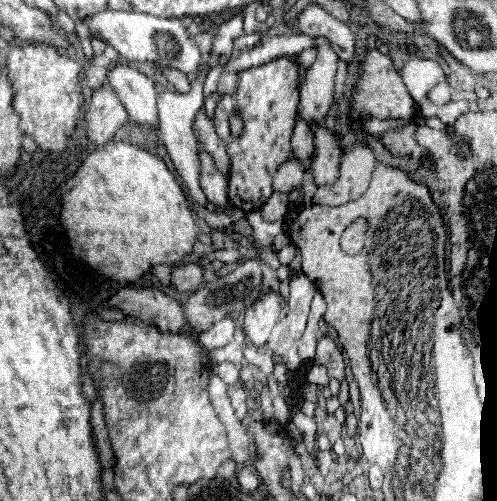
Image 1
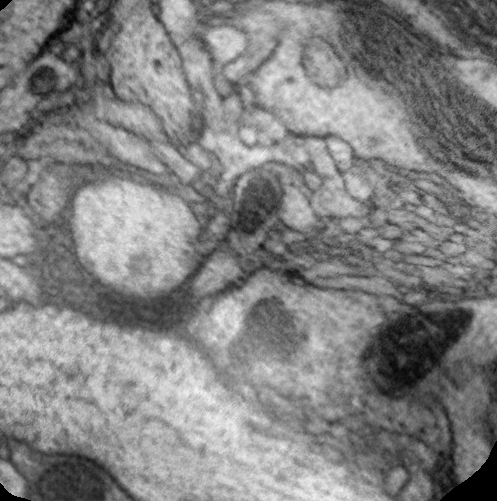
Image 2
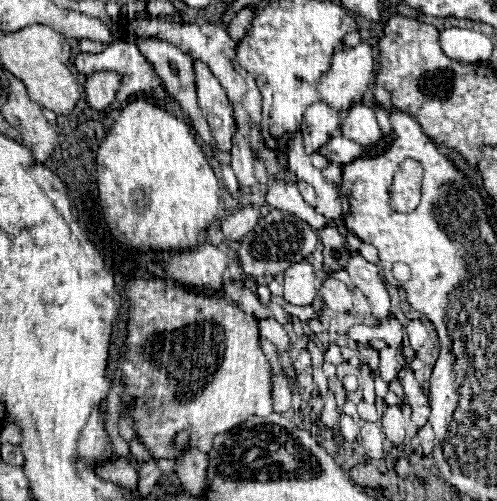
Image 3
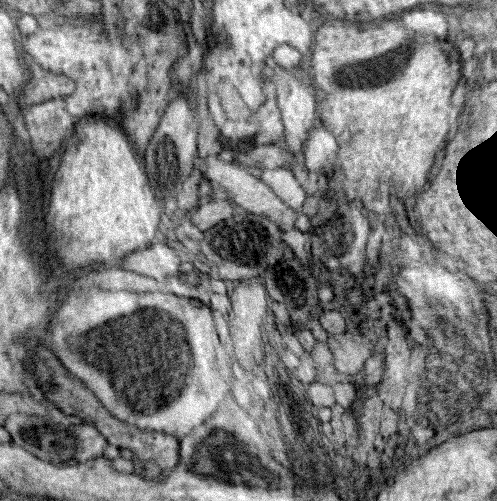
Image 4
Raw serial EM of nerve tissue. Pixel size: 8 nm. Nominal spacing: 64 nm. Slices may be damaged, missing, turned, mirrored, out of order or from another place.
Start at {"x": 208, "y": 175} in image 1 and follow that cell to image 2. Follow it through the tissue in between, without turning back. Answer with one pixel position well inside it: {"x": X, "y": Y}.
{"x": 170, "y": 156}

